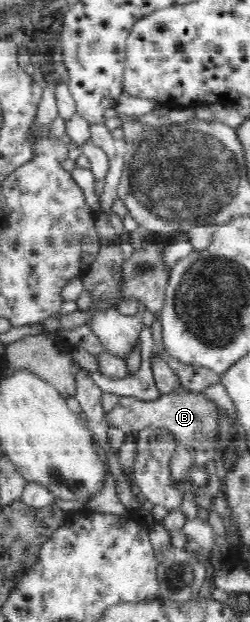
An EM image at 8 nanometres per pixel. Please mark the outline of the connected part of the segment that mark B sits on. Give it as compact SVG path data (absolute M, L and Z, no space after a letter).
M185 390L178 397L159 397L154 402L144 402L135 398L119 398L119 403L113 410L104 414L104 423L109 430L122 431L125 436L134 436L138 432L156 428L164 429L172 436L177 444L192 452L196 466L204 467L214 458L220 443L215 440L215 432L218 430L218 417L216 417L216 406L208 402L200 394L190 393Z

